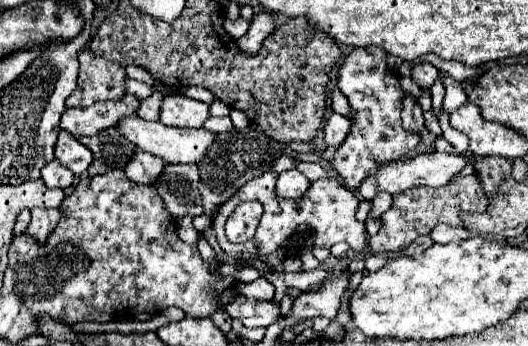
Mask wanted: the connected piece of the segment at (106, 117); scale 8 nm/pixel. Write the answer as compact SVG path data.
M126 95L118 103L104 103L86 107L86 109L68 109L60 119L60 129L68 131L74 139L84 135L96 135L102 129L118 127L124 117L136 115L138 99L134 95Z

